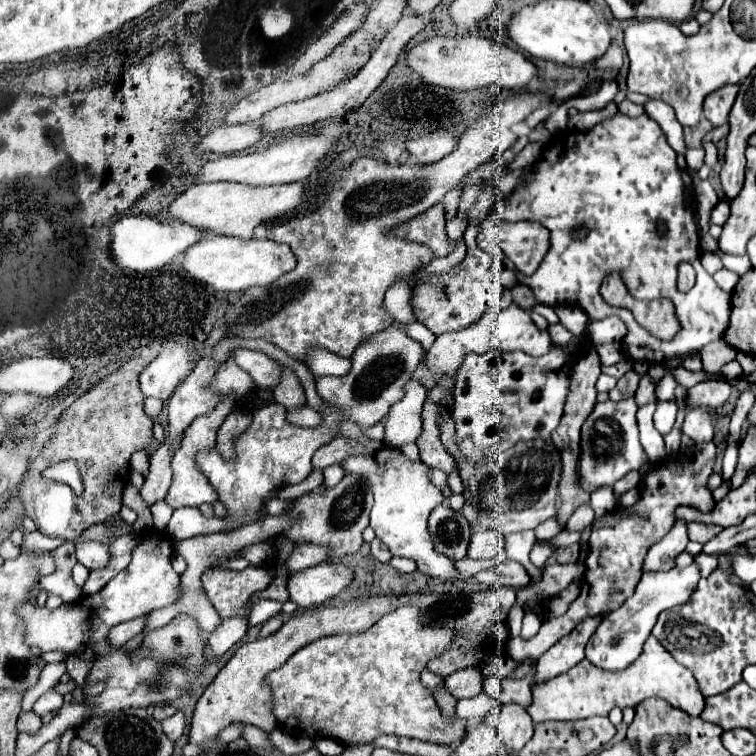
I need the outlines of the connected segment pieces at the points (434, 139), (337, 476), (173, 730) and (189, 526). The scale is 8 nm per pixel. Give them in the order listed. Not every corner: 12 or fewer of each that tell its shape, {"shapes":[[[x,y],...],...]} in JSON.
{"shapes":[[[451,134],[407,140],[417,164],[441,160],[457,146]],[[333,464],[323,470],[323,484],[333,488],[343,478],[343,468]],[[177,710],[163,720],[163,730],[171,740],[185,732],[185,716]],[[177,508],[165,532],[177,540],[224,532],[227,518]]]}

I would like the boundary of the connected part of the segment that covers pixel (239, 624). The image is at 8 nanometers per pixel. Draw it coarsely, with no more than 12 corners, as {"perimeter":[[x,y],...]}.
{"perimeter":[[223,618],[209,634],[215,656],[223,656],[247,632],[247,620]]}

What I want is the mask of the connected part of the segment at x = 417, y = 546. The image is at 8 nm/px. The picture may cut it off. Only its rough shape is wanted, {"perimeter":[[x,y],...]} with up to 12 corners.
{"perimeter":[[383,446],[349,458],[371,480],[371,528],[417,570],[457,578],[427,532],[443,494],[421,460]]}

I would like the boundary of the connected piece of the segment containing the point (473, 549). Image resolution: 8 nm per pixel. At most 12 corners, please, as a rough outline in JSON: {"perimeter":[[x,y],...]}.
{"perimeter":[[493,530],[473,532],[467,558],[495,558],[505,538]]}

